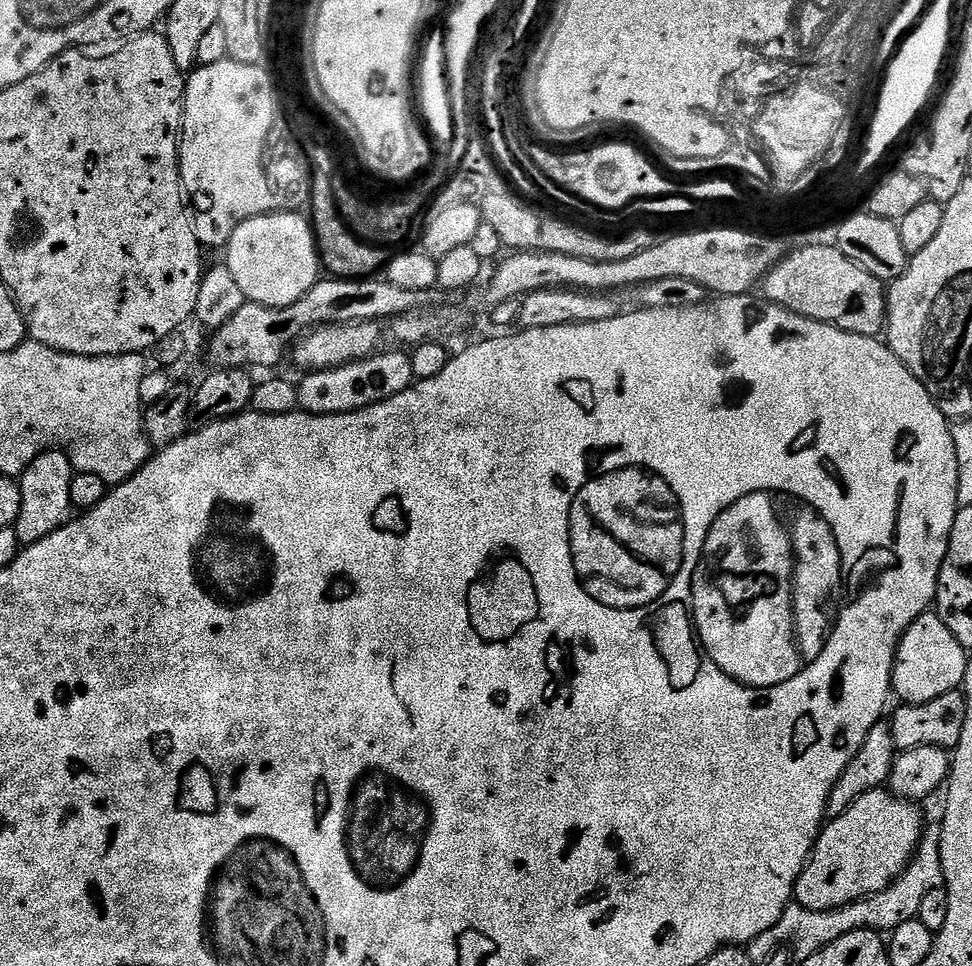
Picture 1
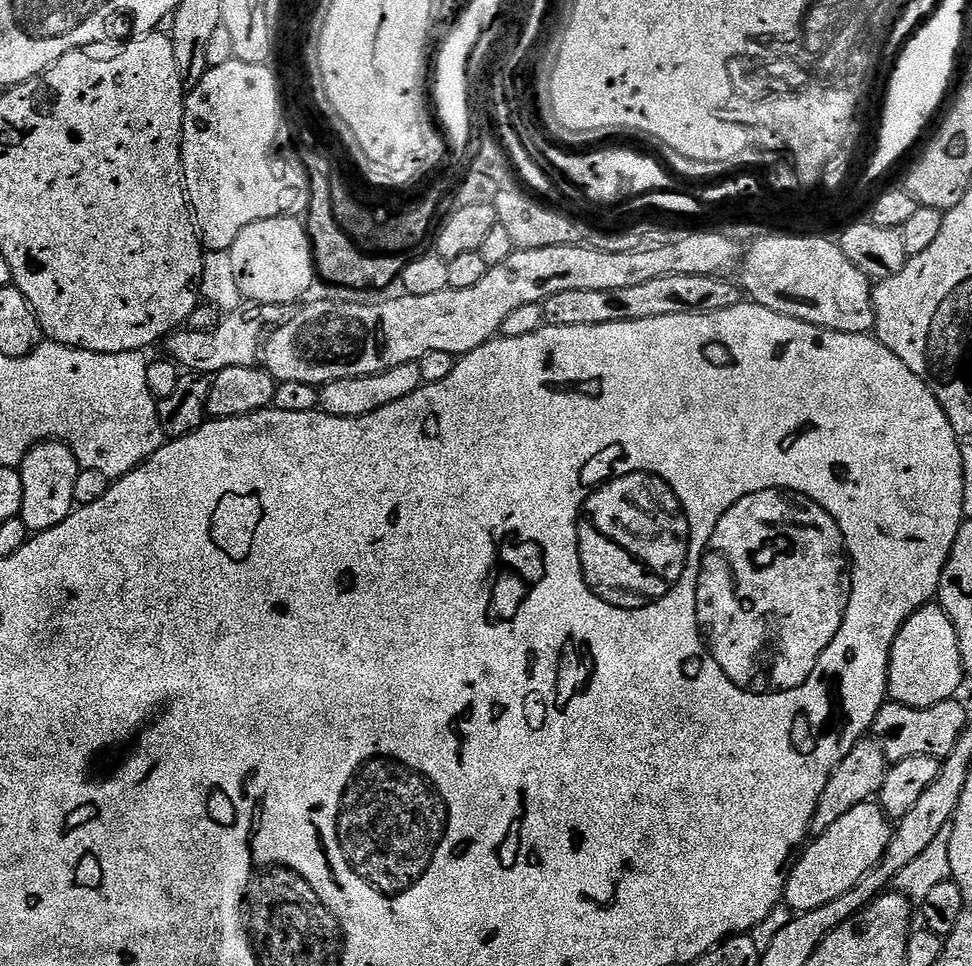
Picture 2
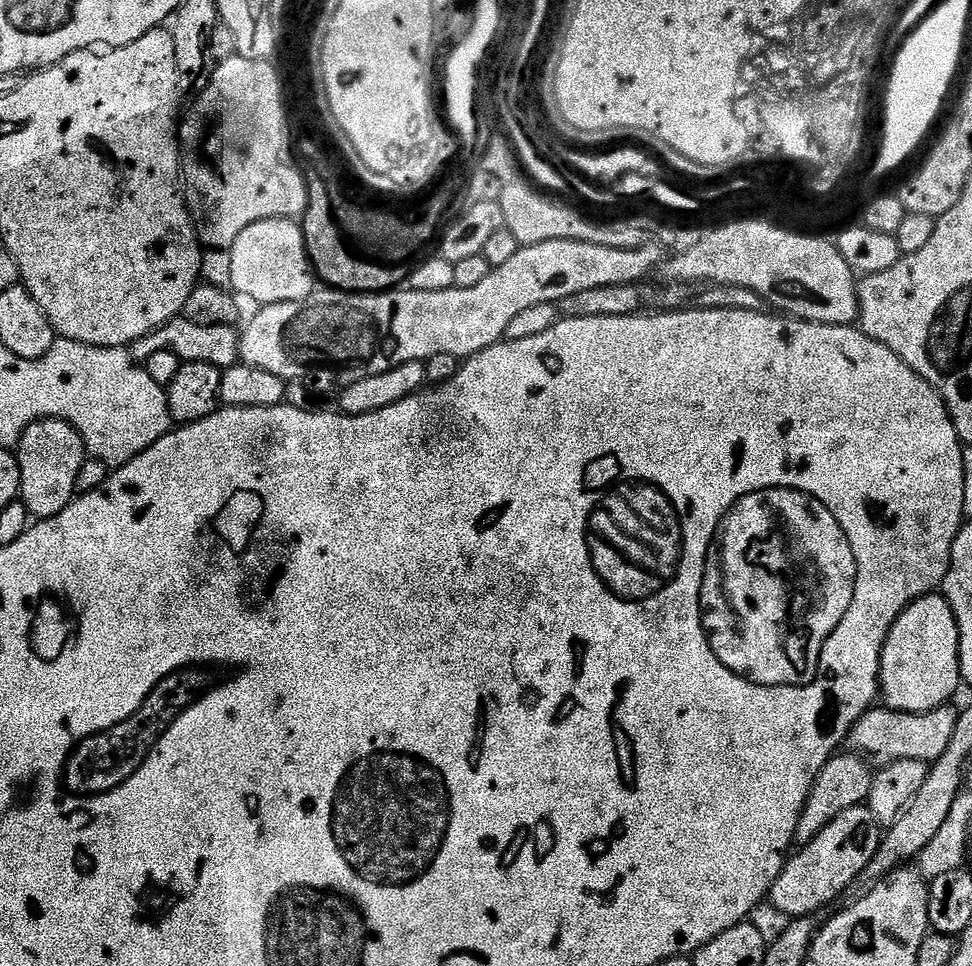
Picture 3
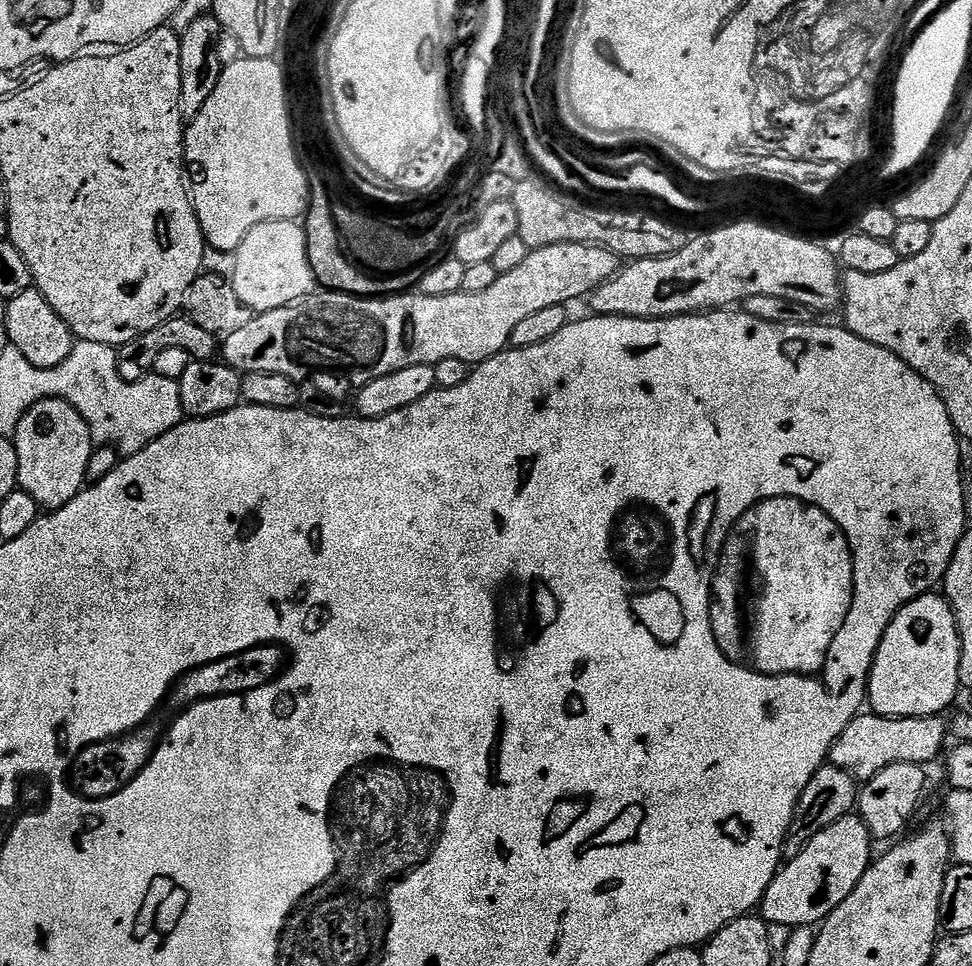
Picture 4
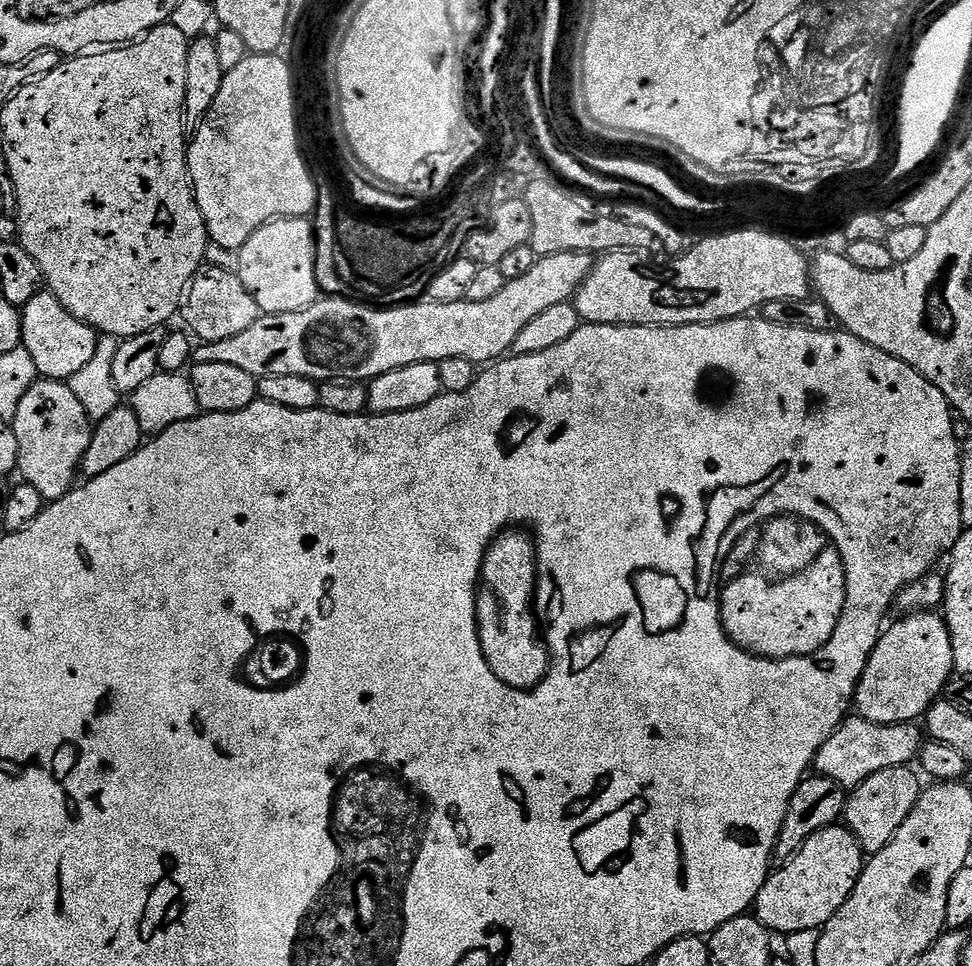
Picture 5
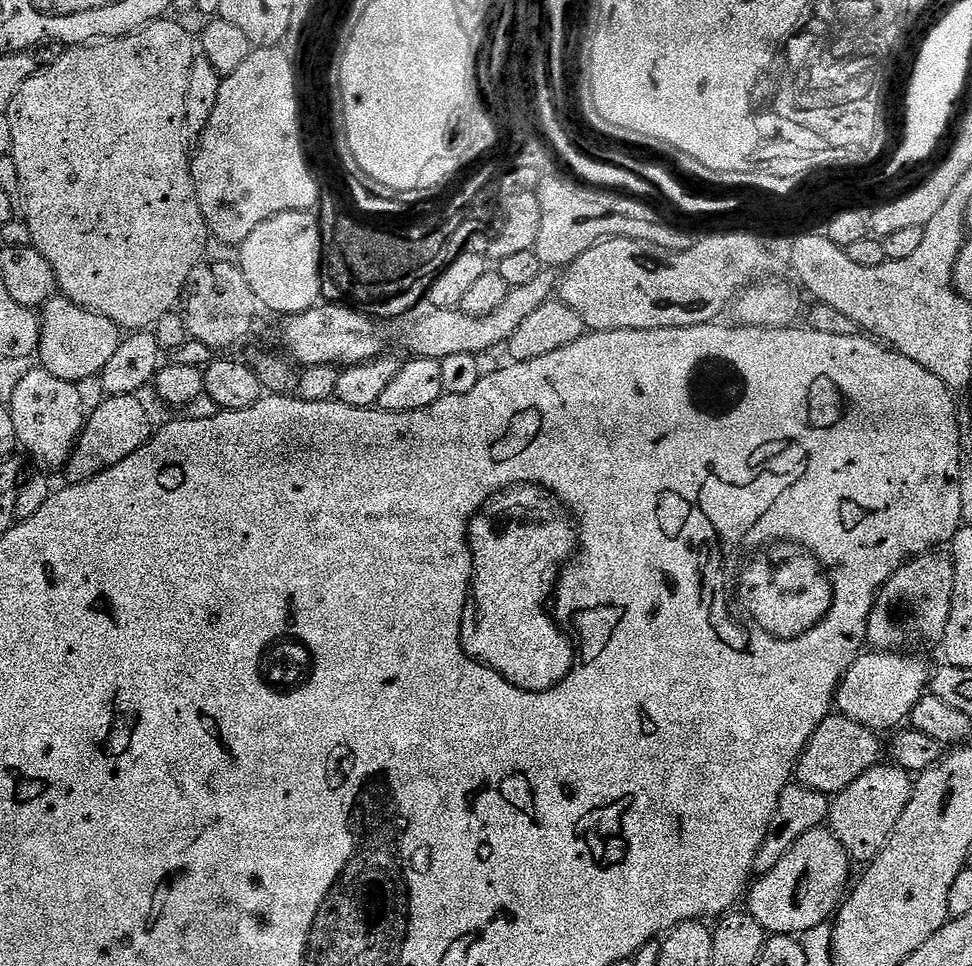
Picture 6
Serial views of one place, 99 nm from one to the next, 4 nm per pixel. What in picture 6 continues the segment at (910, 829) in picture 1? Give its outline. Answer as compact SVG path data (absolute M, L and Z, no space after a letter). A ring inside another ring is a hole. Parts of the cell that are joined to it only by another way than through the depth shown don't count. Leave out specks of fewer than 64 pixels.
M824 826L810 830L790 846L774 870L751 885L746 896L747 911L768 934L791 936L823 925L827 916L831 917L845 899L849 887L848 864L848 851L831 830Z

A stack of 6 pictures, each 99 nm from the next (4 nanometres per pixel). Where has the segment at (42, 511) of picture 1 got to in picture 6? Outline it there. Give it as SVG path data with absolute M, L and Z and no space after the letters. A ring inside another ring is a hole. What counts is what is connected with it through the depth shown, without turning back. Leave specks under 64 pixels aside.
M32 366L22 382L18 382L18 390L14 390L10 398L10 407L19 447L32 455L33 462L40 467L37 469L63 469L70 454L76 449L76 440L84 429L86 419L79 387L71 380L54 378L54 374L42 367Z

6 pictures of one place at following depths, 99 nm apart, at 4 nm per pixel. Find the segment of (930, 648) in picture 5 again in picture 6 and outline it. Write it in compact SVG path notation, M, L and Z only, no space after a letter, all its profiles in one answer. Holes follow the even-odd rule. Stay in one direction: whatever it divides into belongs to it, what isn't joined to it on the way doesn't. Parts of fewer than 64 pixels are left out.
M879 650L861 654L848 667L836 690L835 711L873 730L899 729L903 725L900 723L911 717L914 706L925 695L930 684L930 668L916 656L919 655Z

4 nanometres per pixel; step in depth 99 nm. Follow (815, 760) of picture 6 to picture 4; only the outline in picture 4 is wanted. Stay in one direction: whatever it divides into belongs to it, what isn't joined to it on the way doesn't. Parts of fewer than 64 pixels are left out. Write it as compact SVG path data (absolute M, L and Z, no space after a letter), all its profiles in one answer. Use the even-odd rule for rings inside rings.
M861 714L854 717L850 726L842 730L840 737L834 742L830 757L831 767L841 768L843 772L849 772L857 782L863 782L878 774L886 766L895 764L918 764L928 766L928 763L939 754L943 753L944 739L950 736L950 724L944 721L943 715L939 716L878 716L875 714Z

